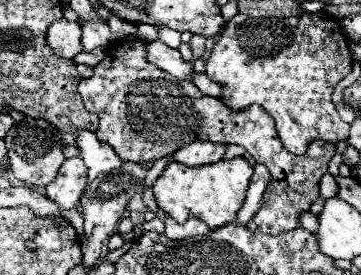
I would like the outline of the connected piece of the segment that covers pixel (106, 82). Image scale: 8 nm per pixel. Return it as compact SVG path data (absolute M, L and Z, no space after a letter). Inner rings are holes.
M131 40L131 42L117 42L107 48L107 56L93 68L93 76L87 80L79 82L79 94L83 98L83 104L89 112L95 112L99 116L99 130L95 132L101 142L111 144L115 152L125 160L125 162L155 162L159 158L173 158L181 146L187 146L195 140L209 140L209 142L221 142L221 144L241 144L259 164L265 164L271 182L265 190L263 196L263 206L255 214L253 222L263 234L277 236L281 232L293 230L299 226L299 214L309 210L309 206L319 198L319 180L327 172L327 164L335 154L335 146L329 142L313 140L305 152L305 156L293 156L289 154L275 130L273 118L261 106L249 106L245 110L229 110L221 102L221 98L211 98L205 96L193 82L177 80L171 74L163 72L161 68L153 66L147 58L147 42L143 40Z

